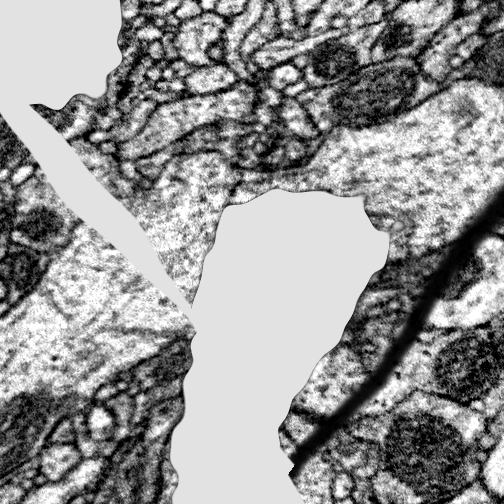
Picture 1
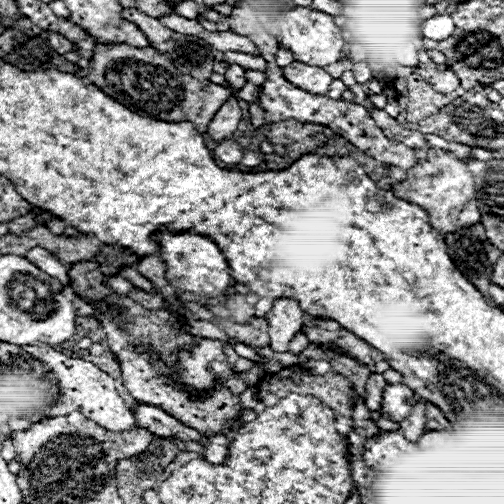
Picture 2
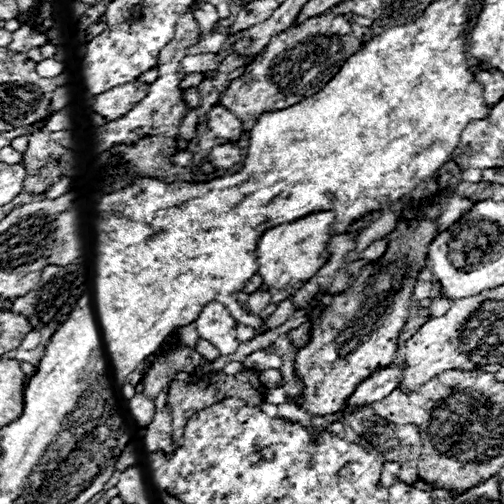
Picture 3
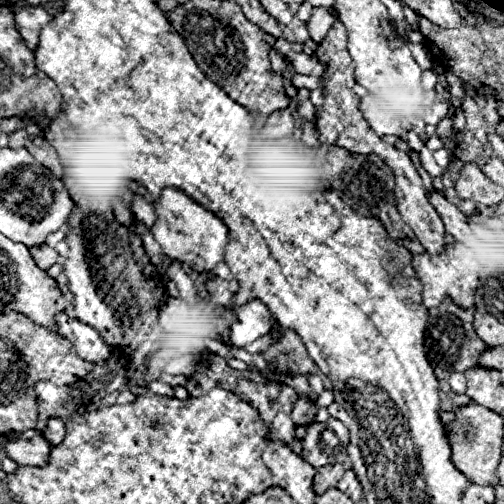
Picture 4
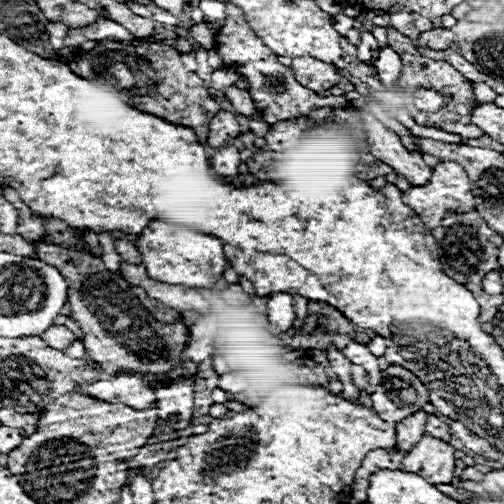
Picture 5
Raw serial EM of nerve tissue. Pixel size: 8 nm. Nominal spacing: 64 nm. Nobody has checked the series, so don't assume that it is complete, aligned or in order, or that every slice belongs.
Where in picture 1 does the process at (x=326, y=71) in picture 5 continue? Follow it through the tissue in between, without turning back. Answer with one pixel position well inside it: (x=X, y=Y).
(x=206, y=80)

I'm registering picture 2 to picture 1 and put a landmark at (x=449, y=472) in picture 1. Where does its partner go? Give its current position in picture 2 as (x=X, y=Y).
(x=48, y=488)

